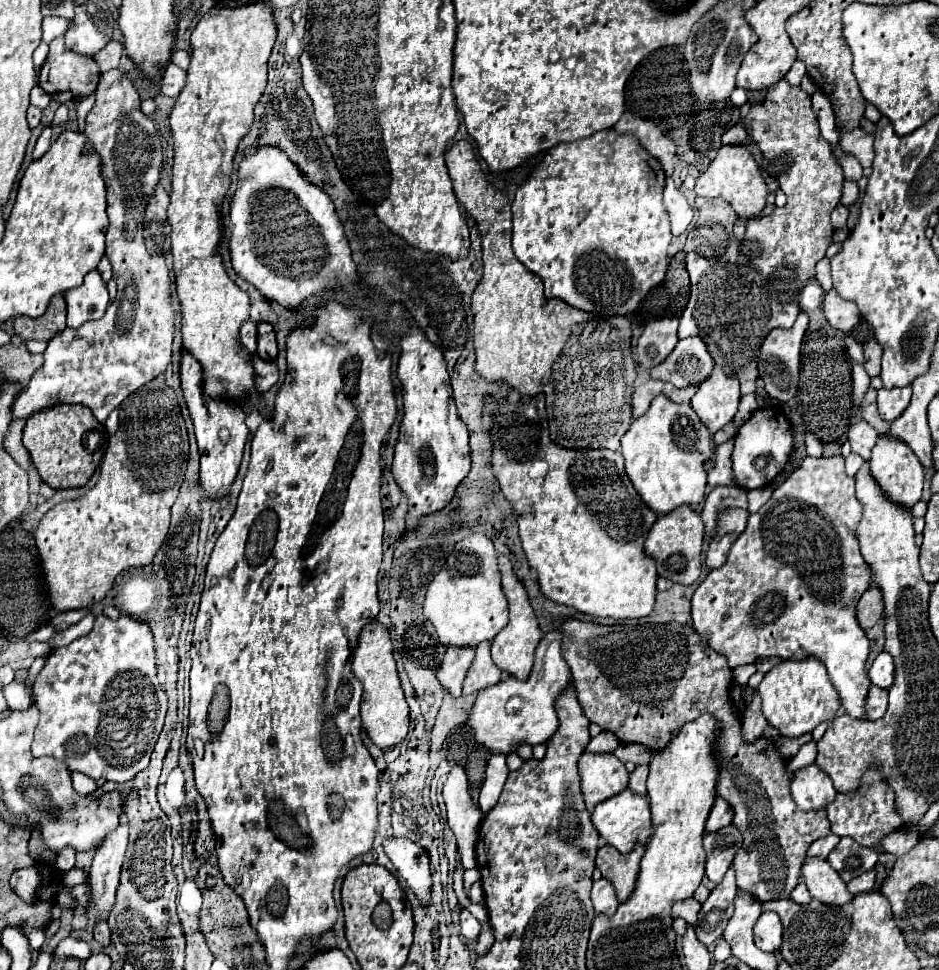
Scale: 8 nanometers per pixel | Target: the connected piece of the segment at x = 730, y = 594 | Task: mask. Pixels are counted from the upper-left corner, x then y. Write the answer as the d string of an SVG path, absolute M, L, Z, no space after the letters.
M806 457L774 491L770 501L758 513L750 513L748 527L730 547L728 561L720 569L712 569L692 595L694 631L706 639L708 647L724 655L732 669L764 657L804 659L812 655L820 659L828 669L828 677L846 713L864 719L864 697L870 687L864 663L870 653L870 643L856 623L856 603L870 585L870 567L856 539L860 519L862 505L854 495L854 477L844 473L844 457Z

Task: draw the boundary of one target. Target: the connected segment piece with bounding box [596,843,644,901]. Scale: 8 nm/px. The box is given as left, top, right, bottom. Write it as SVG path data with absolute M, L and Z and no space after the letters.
M638 843L630 853L620 853L610 845L604 845L602 849L598 849L596 867L602 871L602 877L612 881L612 885L616 887L618 901L628 899L628 895L632 893L642 853L644 853L644 847Z

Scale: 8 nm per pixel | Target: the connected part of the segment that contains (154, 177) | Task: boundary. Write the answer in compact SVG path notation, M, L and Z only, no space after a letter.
M110 69L102 73L96 103L86 115L86 149L84 153L96 153L102 163L102 177L106 183L106 199L108 199L108 217L110 225L106 231L106 257L112 265L112 279L118 283L118 295L108 305L106 313L98 321L86 321L82 327L56 333L44 351L44 365L32 375L26 391L14 403L14 417L30 417L32 413L56 407L56 405L86 405L92 409L94 417L104 423L108 415L138 387L162 375L170 363L172 355L172 339L174 339L174 309L172 309L172 293L170 293L170 277L162 257L148 255L144 247L144 211L148 207L150 197L154 195L154 185L158 185L162 171L162 149L160 135L154 121L140 111L140 97L134 83L120 71Z

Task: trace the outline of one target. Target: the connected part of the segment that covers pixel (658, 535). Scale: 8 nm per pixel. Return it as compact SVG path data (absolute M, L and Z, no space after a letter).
M682 505L674 509L672 513L662 515L652 525L648 539L646 539L646 553L656 557L658 575L670 579L672 583L682 583L682 585L694 583L700 577L702 535L704 535L704 523L700 519L700 513L696 513L688 505Z

